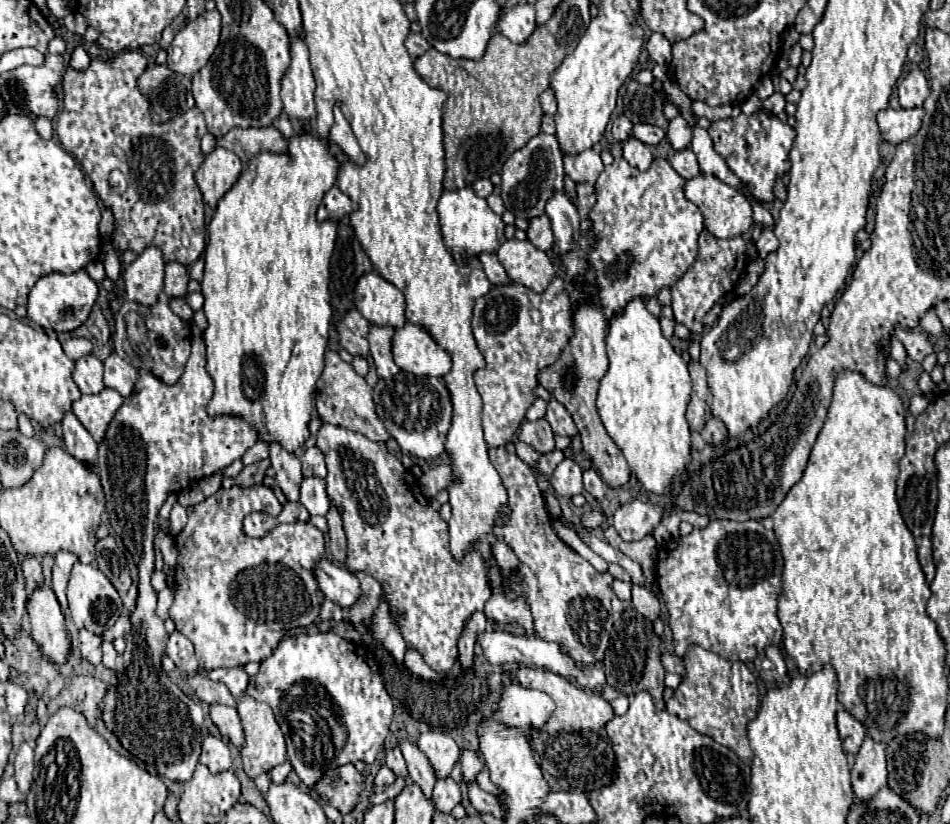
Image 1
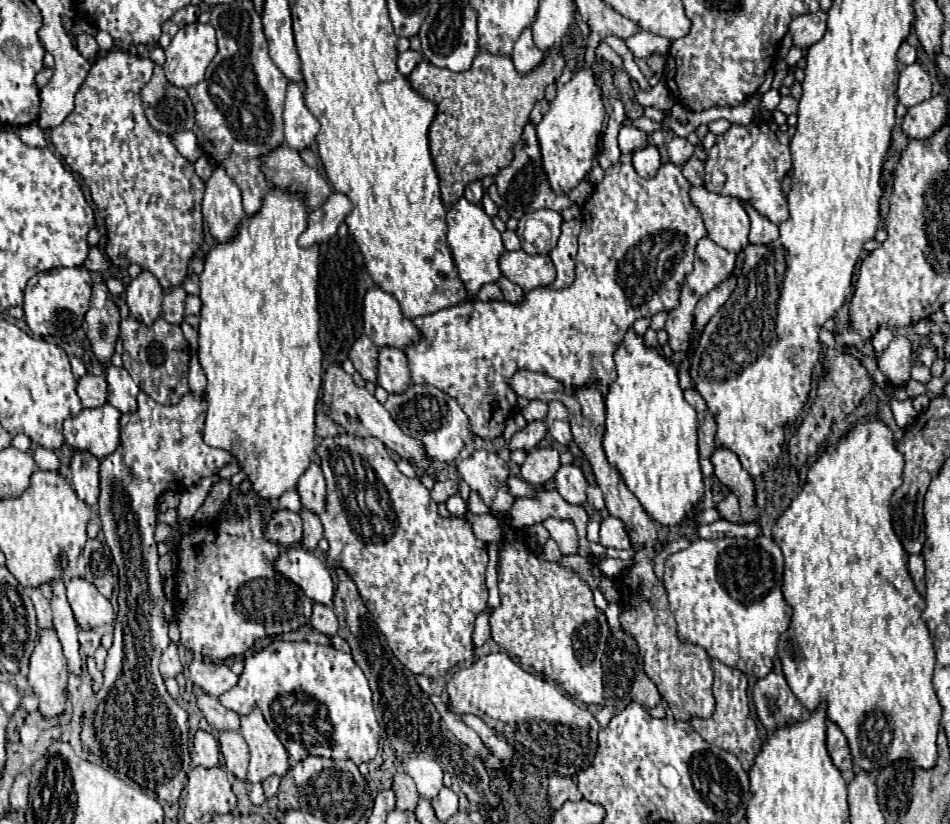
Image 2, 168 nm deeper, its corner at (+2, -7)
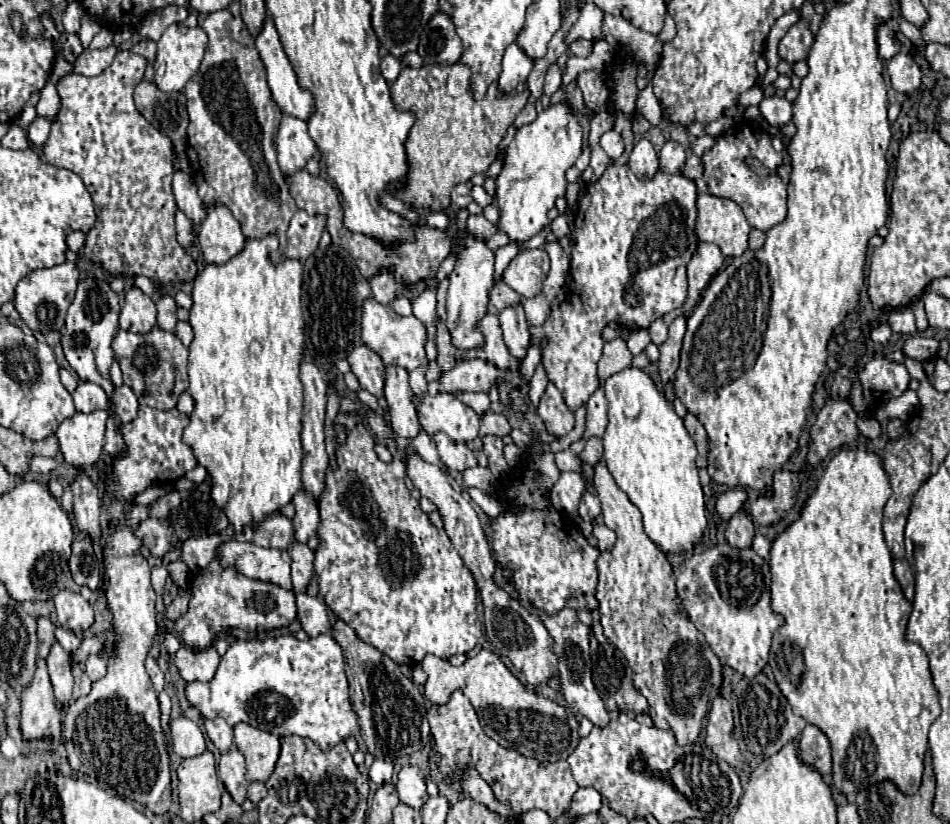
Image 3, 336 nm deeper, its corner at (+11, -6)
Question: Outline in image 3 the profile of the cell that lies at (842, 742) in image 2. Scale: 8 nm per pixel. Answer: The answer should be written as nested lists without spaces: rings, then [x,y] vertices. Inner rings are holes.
[[[806,726],[798,740],[798,758],[818,770],[822,776],[830,776],[832,758],[830,758],[830,742],[826,734],[816,726]]]

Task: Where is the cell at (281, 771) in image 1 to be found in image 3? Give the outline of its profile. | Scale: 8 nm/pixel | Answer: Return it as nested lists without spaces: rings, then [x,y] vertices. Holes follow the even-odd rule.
[[[252,782],[250,788],[248,788],[248,798],[250,798],[254,804],[258,804],[264,796],[266,796],[266,786],[264,786],[262,782]]]

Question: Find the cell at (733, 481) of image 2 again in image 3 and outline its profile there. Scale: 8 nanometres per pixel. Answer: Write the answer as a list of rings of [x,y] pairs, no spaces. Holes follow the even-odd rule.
[[[738,512],[732,516],[728,528],[726,528],[726,542],[734,548],[750,548],[754,538],[754,522],[744,512]]]

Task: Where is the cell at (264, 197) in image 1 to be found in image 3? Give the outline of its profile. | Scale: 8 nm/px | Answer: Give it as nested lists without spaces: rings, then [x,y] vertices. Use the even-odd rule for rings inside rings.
[[[266,236],[264,240],[248,240],[244,250],[234,256],[228,264],[222,266],[204,266],[204,270],[198,272],[194,280],[194,290],[192,290],[192,310],[190,310],[190,324],[194,328],[194,340],[190,344],[190,358],[188,358],[188,380],[190,380],[190,396],[194,398],[194,410],[190,414],[190,424],[184,430],[182,442],[194,452],[194,458],[198,460],[200,466],[208,470],[210,476],[210,498],[218,508],[222,508],[230,520],[230,526],[234,528],[236,534],[240,534],[246,526],[260,526],[266,516],[272,516],[280,512],[300,490],[302,480],[300,480],[300,466],[302,466],[302,442],[300,442],[300,432],[302,432],[302,382],[300,382],[300,358],[304,352],[304,318],[302,318],[302,308],[300,308],[300,288],[302,288],[302,264],[298,260],[288,260],[280,264],[272,264],[268,260],[268,254],[278,248],[278,238]]]

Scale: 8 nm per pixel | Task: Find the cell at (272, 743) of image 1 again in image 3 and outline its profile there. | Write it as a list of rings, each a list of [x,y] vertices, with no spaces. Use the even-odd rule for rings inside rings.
[[[240,722],[234,726],[234,744],[246,758],[246,778],[250,782],[266,782],[280,754],[280,738]]]

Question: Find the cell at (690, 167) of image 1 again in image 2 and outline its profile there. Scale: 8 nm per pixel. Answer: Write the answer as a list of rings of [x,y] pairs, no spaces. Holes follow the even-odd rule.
[[[691,157],[689,161],[685,161],[681,165],[681,171],[683,175],[687,177],[687,181],[691,185],[703,185],[703,177],[705,177],[705,171],[703,171],[703,163],[697,159],[697,157]]]

